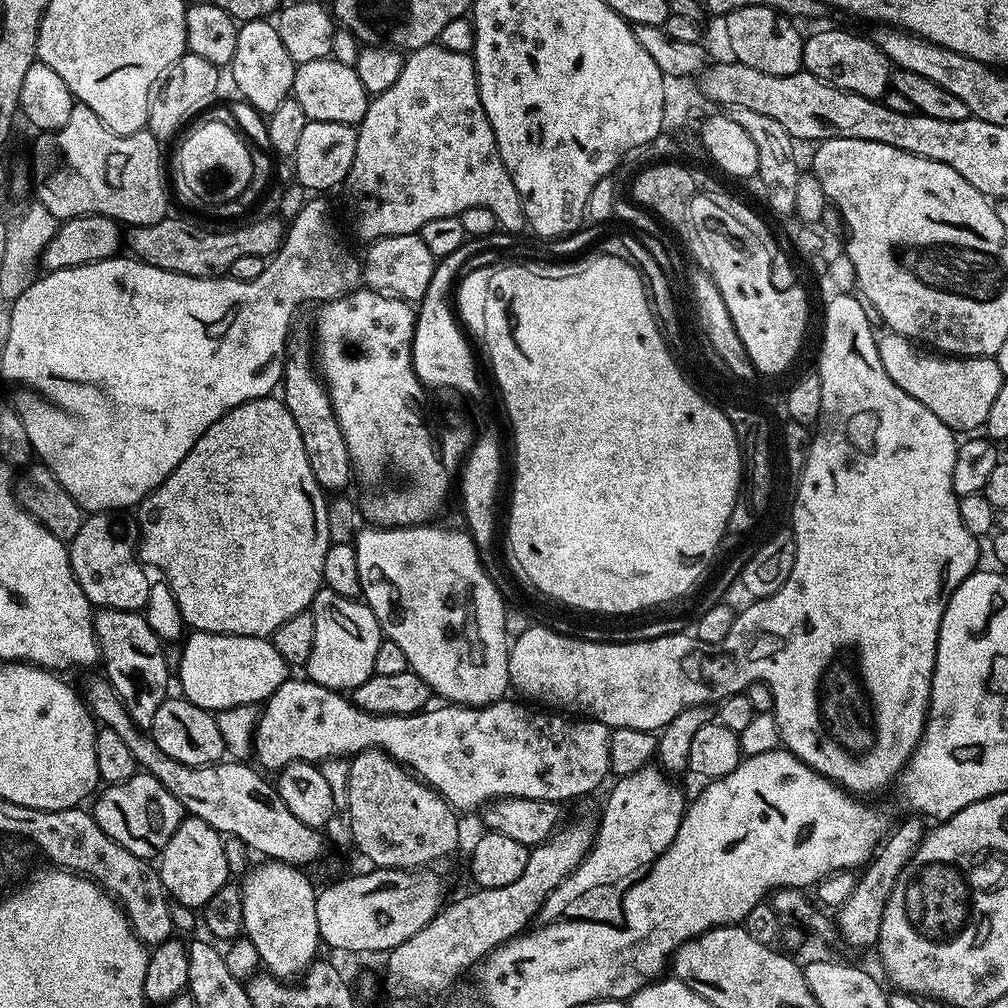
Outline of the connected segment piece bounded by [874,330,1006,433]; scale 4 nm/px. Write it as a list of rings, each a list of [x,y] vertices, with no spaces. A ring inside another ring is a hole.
[[[891,330],[885,331],[885,333],[885,336],[881,335],[876,341],[878,352],[874,356],[878,363],[886,370],[886,374],[890,374],[890,378],[898,387],[906,390],[906,394],[910,394],[910,398],[918,398],[918,402],[922,402],[922,406],[926,406],[926,410],[938,414],[938,418],[942,418],[944,425],[955,430],[957,433],[968,432],[971,428],[979,429],[983,425],[984,419],[990,414],[990,406],[994,406],[994,398],[998,398],[998,390],[1002,390],[1002,386],[1006,383],[1006,373],[998,366],[996,359],[991,356],[966,356],[961,358],[951,354],[937,354],[935,351],[925,350],[919,343],[909,340],[906,336],[899,336],[898,333]]]

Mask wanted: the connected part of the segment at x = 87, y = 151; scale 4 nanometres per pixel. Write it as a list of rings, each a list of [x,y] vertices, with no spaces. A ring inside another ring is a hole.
[[[76,102],[73,103],[70,110],[70,118],[66,118],[66,126],[62,126],[53,132],[40,132],[37,137],[37,140],[32,144],[32,184],[36,187],[35,199],[42,206],[46,206],[46,210],[50,210],[50,214],[54,214],[57,221],[63,222],[75,216],[85,216],[86,214],[98,214],[99,216],[108,216],[124,226],[135,226],[137,224],[153,224],[169,215],[168,176],[164,173],[164,156],[160,153],[162,144],[161,141],[154,138],[152,132],[145,130],[143,132],[135,132],[129,136],[119,136],[111,132],[101,122],[98,114],[94,114],[94,110],[90,110],[90,106]]]

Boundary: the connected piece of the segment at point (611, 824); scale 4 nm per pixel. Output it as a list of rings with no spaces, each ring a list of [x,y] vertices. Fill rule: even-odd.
[[[645,766],[630,773],[628,776],[621,776],[615,781],[617,783],[612,788],[612,793],[608,796],[608,801],[604,804],[604,813],[598,816],[596,826],[596,841],[593,842],[591,850],[586,854],[586,858],[569,874],[564,881],[554,889],[546,898],[546,902],[540,907],[539,919],[544,924],[553,924],[556,920],[589,920],[590,922],[598,922],[599,924],[615,924],[619,925],[624,919],[624,893],[628,891],[628,887],[637,882],[647,874],[649,868],[656,859],[663,854],[670,846],[670,842],[674,842],[674,838],[678,834],[678,826],[682,826],[682,818],[684,817],[684,809],[686,807],[686,799],[684,800],[684,792],[675,784],[673,777],[665,772],[659,766]]]

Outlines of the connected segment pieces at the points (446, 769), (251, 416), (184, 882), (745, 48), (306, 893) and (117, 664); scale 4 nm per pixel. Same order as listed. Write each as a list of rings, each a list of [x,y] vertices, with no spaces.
[[[289,678],[282,686],[278,686],[278,690],[274,690],[274,694],[259,709],[251,751],[256,756],[255,763],[261,769],[279,770],[287,764],[293,764],[295,760],[323,762],[353,757],[368,748],[378,748],[387,756],[393,756],[413,776],[429,784],[460,814],[471,808],[483,809],[489,802],[505,796],[565,802],[594,791],[604,779],[609,778],[610,730],[605,724],[591,718],[549,714],[524,704],[515,704],[511,698],[505,698],[495,700],[493,704],[483,704],[480,708],[449,703],[440,706],[444,708],[432,706],[408,716],[375,716],[372,712],[362,711],[343,692],[318,686],[307,678]]]
[[[265,398],[263,400],[247,400],[246,403],[240,404],[236,408],[231,408],[222,418],[218,418],[218,422],[214,422],[214,426],[210,426],[210,430],[206,430],[206,434],[202,434],[202,438],[198,438],[198,442],[194,442],[194,446],[190,450],[190,454],[186,454],[186,458],[182,458],[182,462],[178,462],[178,466],[174,471],[165,478],[158,487],[151,492],[146,499],[140,501],[138,505],[138,513],[140,512],[140,548],[138,544],[138,556],[145,565],[157,568],[161,572],[163,579],[166,581],[168,588],[174,594],[174,598],[178,602],[178,610],[182,614],[185,625],[189,629],[197,632],[221,632],[227,636],[263,636],[271,637],[273,632],[278,630],[278,626],[282,626],[282,622],[290,622],[290,618],[294,618],[294,614],[299,612],[307,612],[312,607],[312,599],[316,593],[320,591],[324,582],[324,559],[326,558],[326,550],[330,543],[328,538],[328,500],[326,493],[320,484],[314,478],[314,470],[310,470],[310,458],[306,458],[306,446],[302,446],[302,434],[298,434],[298,426],[294,426],[294,418],[290,418],[290,410],[286,410],[283,399]]]
[[[185,815],[181,819],[178,830],[174,830],[174,838],[166,842],[158,857],[160,881],[164,883],[164,891],[175,903],[203,909],[204,904],[229,883],[226,855],[223,854],[224,839],[221,833],[214,830],[214,826],[202,822],[202,818]]]
[[[761,5],[746,6],[725,15],[724,32],[728,35],[728,48],[735,59],[746,66],[754,66],[754,70],[762,70],[762,74],[785,76],[801,71],[804,63],[805,37],[795,28],[793,21],[774,8]]]
[[[265,859],[242,880],[243,935],[254,942],[260,963],[271,975],[285,982],[304,975],[322,948],[316,913],[317,885],[312,885],[297,865]]]
[[[102,608],[93,615],[92,625],[96,640],[100,643],[100,660],[108,671],[105,672],[106,679],[120,695],[120,701],[126,706],[133,722],[142,729],[151,729],[158,706],[162,706],[162,702],[170,696],[170,671],[164,657],[165,645],[156,637],[154,630],[150,630],[140,612]]]

